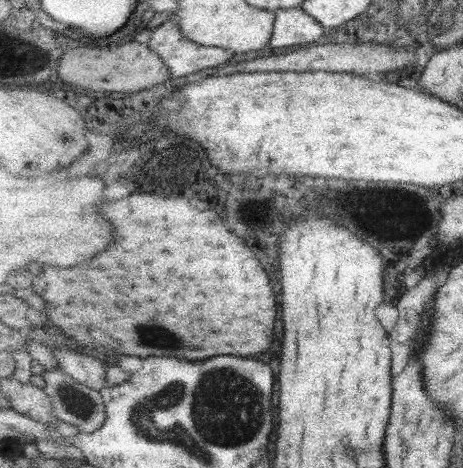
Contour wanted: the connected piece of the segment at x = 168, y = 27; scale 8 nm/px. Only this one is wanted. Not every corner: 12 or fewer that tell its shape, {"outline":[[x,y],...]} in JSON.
{"outline":[[176,20],[152,30],[148,41],[170,77],[213,72],[231,50],[201,45]]}

